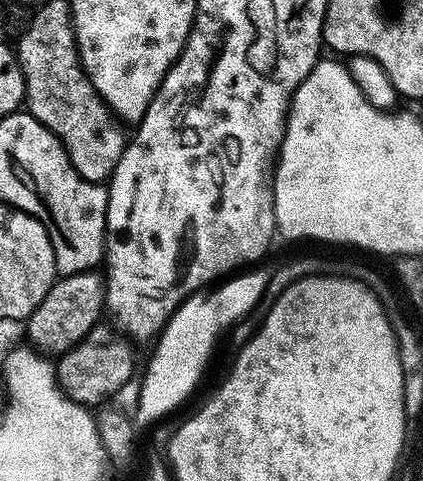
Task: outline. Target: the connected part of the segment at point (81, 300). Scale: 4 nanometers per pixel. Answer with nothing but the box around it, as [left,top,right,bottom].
[26,270,106,357]

